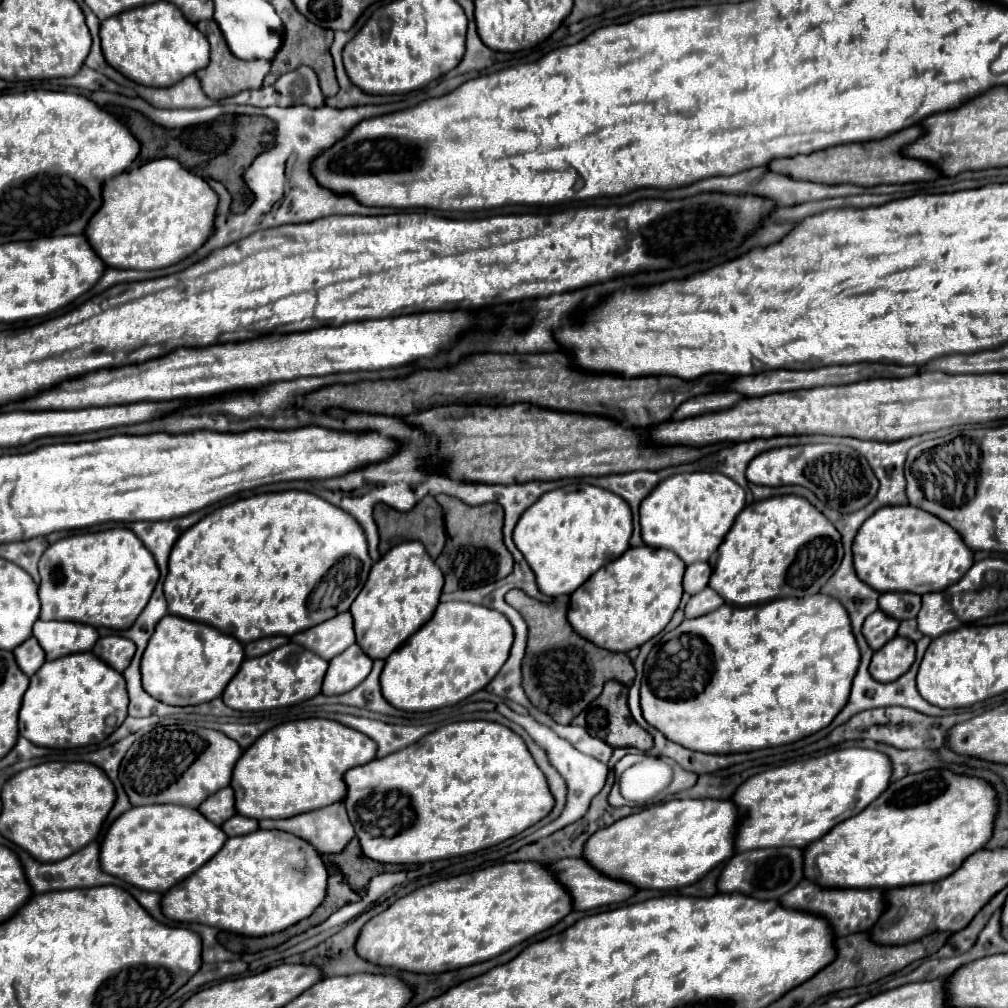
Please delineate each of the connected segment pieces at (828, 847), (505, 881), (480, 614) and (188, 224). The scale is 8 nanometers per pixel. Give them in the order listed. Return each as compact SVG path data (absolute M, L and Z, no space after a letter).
M932 768L908 774L892 782L864 812L840 822L832 832L816 840L804 850L804 874L822 888L894 888L920 882L936 882L950 876L960 864L984 848L988 832L992 832L992 816L996 816L998 794L994 786L982 778L956 774L946 768Z
M504 862L478 872L438 880L396 900L388 910L374 916L362 928L356 952L362 958L380 966L392 966L424 974L448 972L500 956L512 946L552 928L570 912L572 896L568 896L564 884L556 884L556 876L548 872L548 866L536 862Z
M444 602L416 634L386 658L380 674L384 698L406 712L428 712L458 704L488 686L508 660L512 642L512 624L504 614L470 602Z
M160 158L104 182L104 206L86 228L94 252L112 268L156 270L196 252L216 230L218 194L178 160Z

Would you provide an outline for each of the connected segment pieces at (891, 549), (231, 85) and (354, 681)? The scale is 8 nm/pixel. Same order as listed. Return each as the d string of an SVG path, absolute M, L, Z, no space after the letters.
M888 506L874 512L854 538L854 568L860 580L878 592L940 592L960 580L974 564L974 554L954 528L916 506Z
M234 54L224 56L224 64L216 68L216 64L208 64L198 70L198 80L204 80L202 88L208 98L222 100L234 96L242 90L256 90L262 86L264 76L270 72L268 60L238 60Z
M352 644L346 648L340 656L334 656L330 660L322 694L344 694L356 688L372 670L372 658L368 658L358 644Z

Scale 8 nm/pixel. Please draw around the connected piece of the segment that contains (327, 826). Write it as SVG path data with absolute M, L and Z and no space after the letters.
M342 802L284 820L260 820L260 828L292 832L308 840L320 854L338 854L354 838L354 828Z

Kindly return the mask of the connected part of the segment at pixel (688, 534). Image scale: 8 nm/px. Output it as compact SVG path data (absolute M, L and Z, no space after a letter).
M684 472L660 482L640 504L642 540L676 552L686 564L708 560L744 508L744 490L720 472Z

